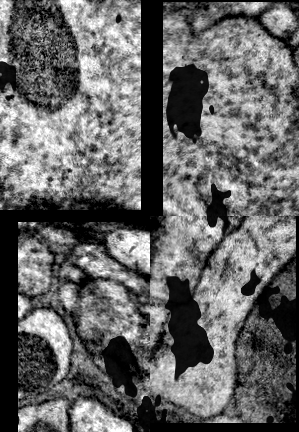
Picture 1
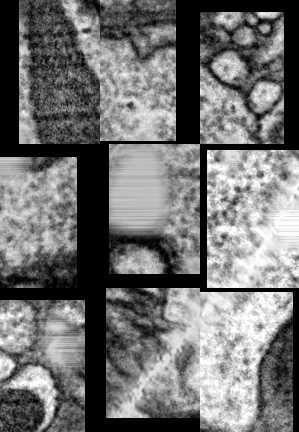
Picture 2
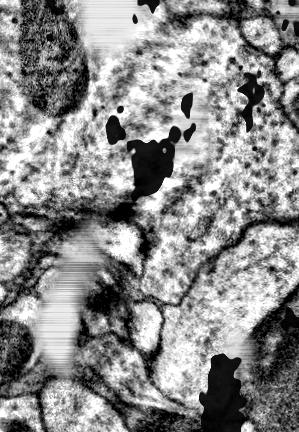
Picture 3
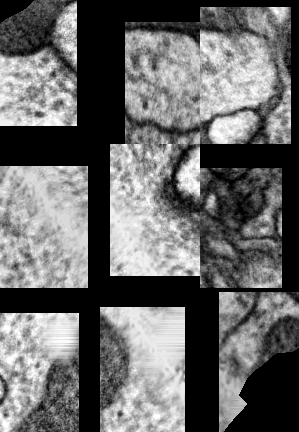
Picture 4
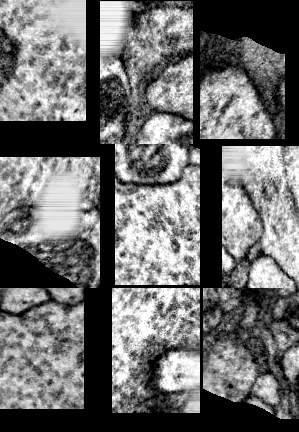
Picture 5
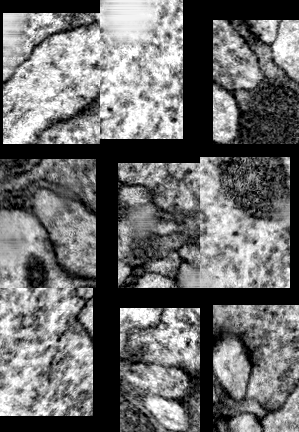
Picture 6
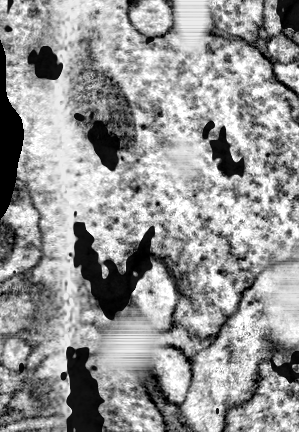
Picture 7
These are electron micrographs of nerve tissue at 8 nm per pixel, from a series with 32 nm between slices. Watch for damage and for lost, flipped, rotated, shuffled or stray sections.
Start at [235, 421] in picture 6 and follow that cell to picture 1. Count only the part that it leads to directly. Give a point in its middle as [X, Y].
[150, 318]

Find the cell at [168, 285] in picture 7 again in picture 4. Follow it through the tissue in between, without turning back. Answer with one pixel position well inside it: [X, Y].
[193, 180]

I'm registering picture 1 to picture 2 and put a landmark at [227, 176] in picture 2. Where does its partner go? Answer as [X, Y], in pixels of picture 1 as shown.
[238, 133]

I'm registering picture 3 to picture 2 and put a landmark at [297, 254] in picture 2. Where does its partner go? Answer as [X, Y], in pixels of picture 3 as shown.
[276, 243]

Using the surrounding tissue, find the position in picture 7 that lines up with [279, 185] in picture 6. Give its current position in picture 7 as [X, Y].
[122, 112]

